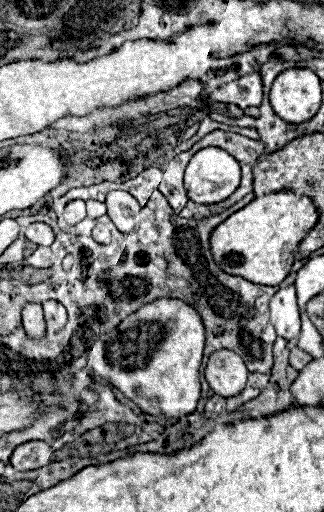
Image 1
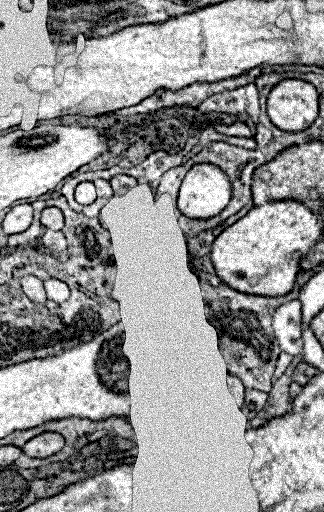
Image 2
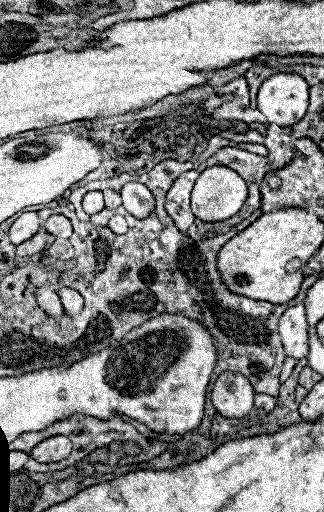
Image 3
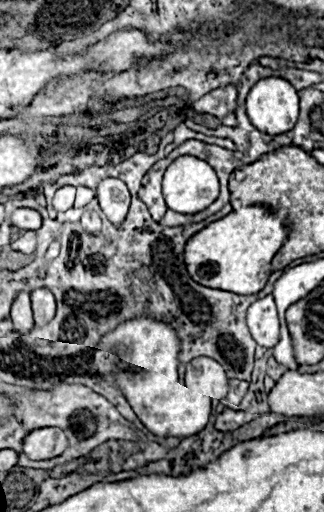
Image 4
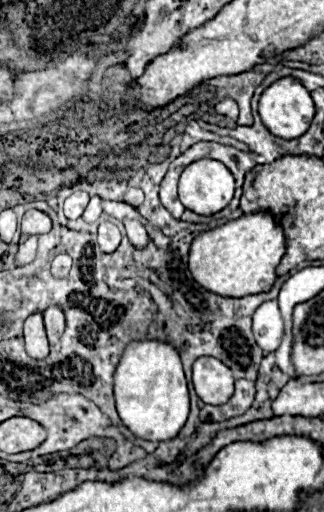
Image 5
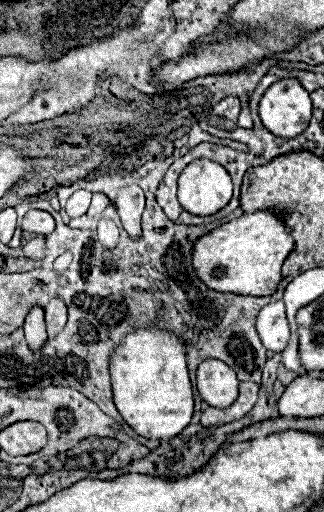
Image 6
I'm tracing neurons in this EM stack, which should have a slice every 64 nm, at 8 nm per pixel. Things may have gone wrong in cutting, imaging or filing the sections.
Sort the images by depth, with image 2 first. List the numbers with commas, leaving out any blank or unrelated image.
2, 3, 1, 4, 6, 5

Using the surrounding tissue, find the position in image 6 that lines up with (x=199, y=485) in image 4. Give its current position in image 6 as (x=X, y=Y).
(x=184, y=482)

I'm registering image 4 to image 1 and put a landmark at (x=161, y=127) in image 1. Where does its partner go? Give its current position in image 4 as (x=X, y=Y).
(x=152, y=111)

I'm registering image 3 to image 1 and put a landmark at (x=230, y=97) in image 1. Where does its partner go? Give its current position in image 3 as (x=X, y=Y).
(x=235, y=116)

